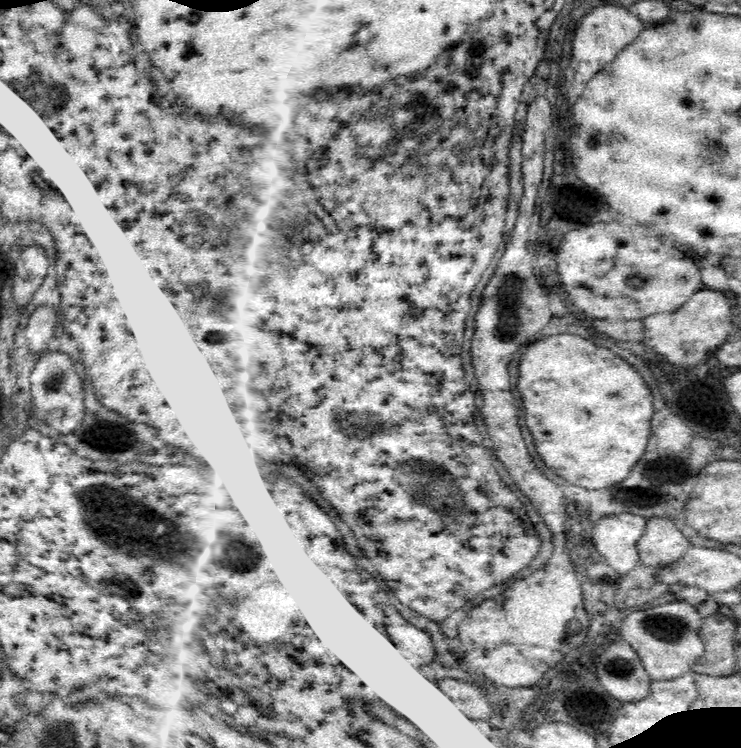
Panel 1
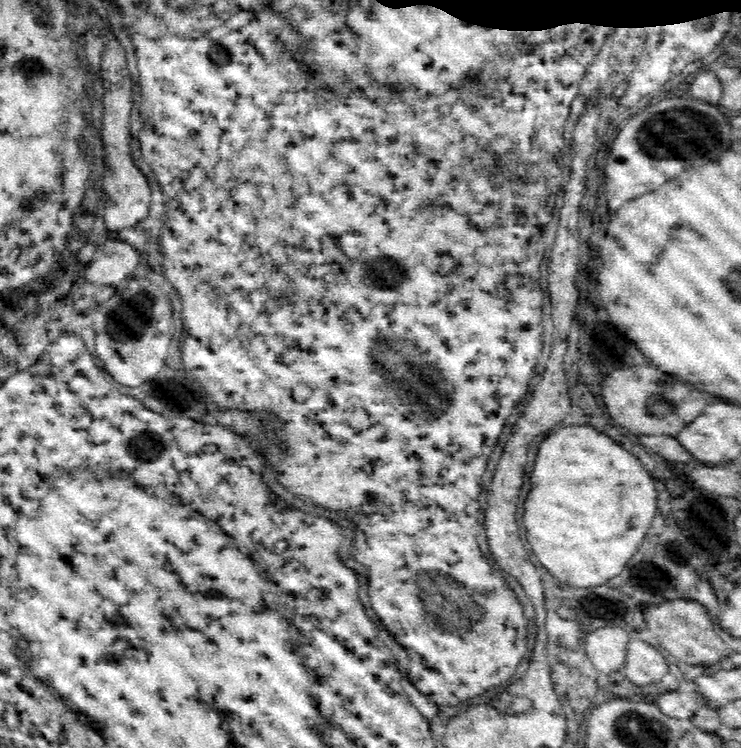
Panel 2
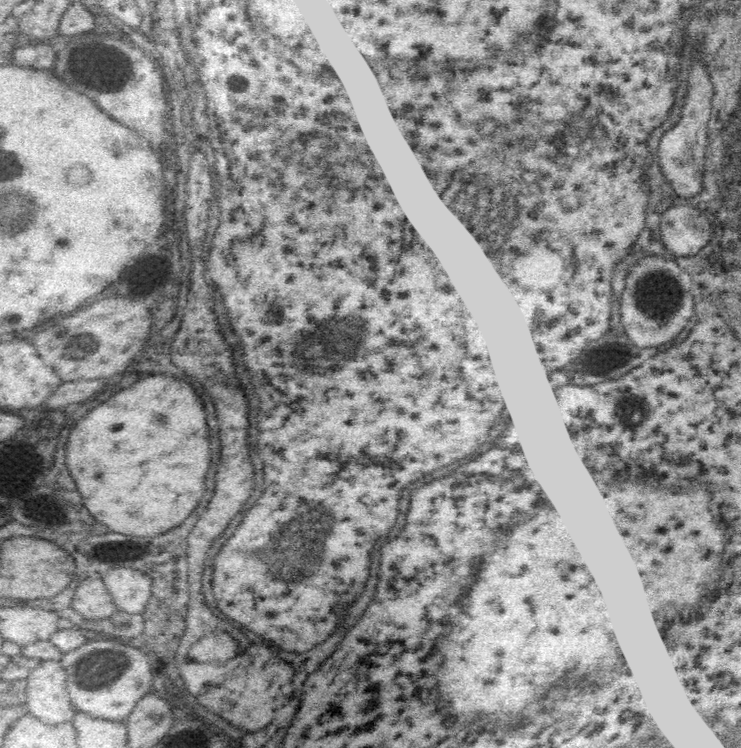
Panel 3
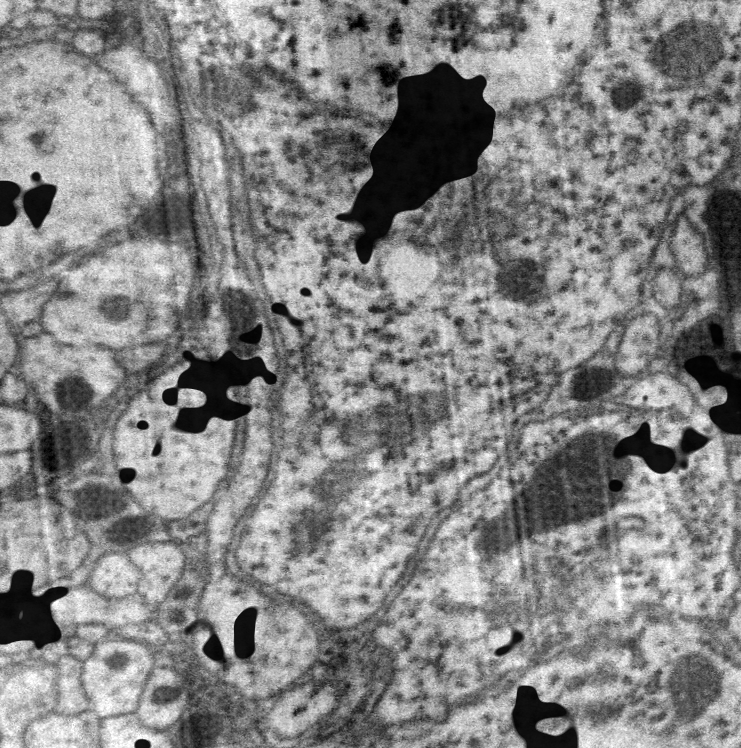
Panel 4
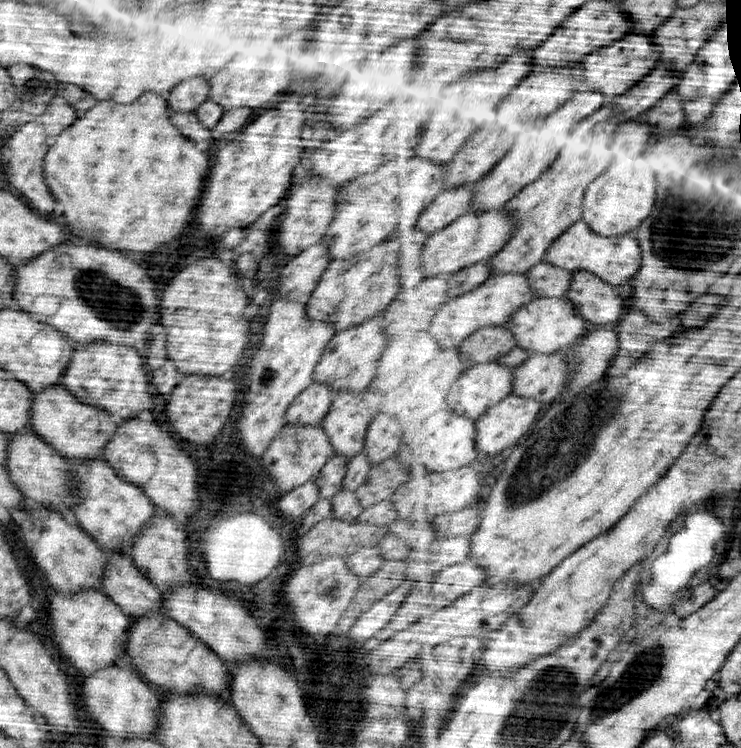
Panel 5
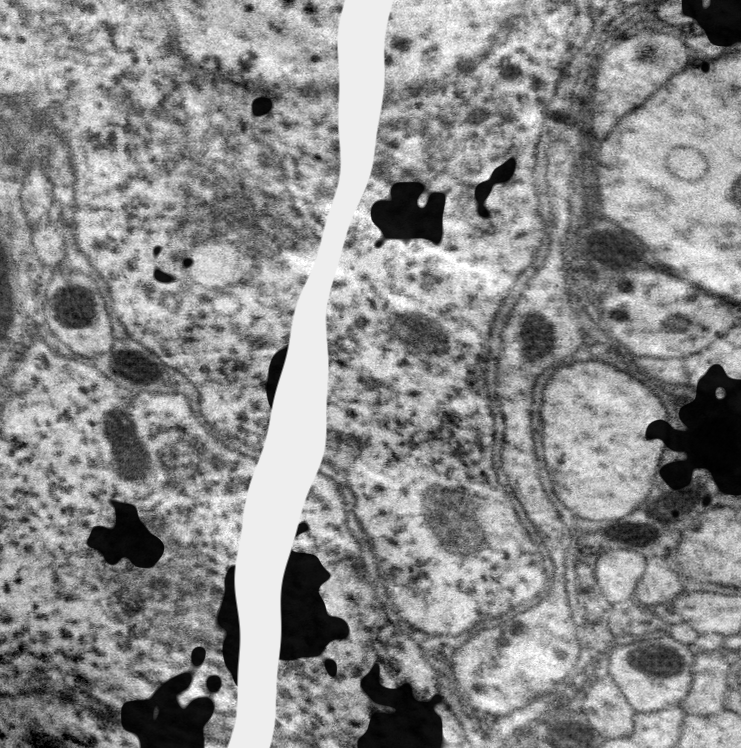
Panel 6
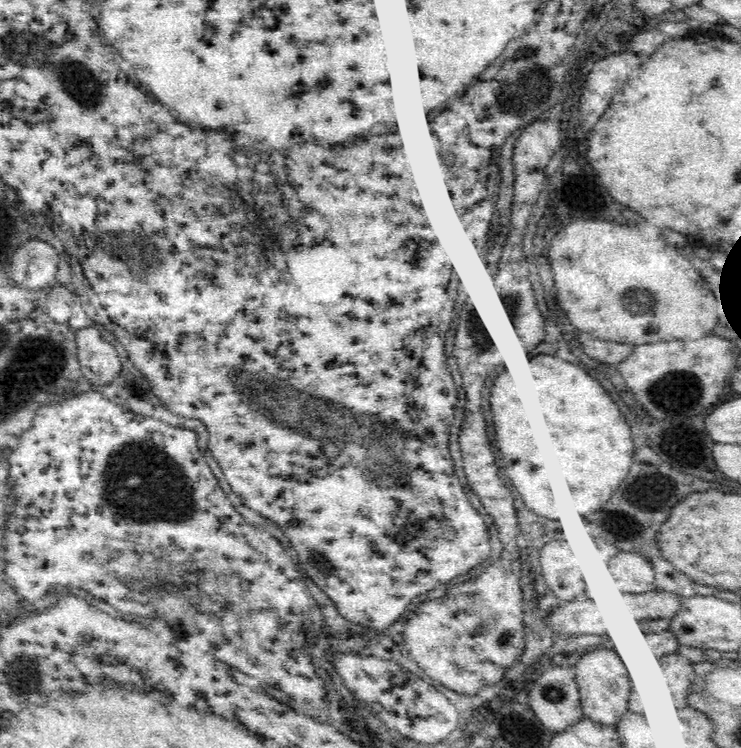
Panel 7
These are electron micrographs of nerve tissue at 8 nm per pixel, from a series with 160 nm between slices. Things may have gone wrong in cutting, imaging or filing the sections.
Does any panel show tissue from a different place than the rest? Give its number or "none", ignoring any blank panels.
5

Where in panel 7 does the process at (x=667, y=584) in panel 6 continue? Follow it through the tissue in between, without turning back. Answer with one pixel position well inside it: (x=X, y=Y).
(x=629, y=572)

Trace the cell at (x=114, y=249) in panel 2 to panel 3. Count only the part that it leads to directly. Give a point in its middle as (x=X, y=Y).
(x=684, y=232)

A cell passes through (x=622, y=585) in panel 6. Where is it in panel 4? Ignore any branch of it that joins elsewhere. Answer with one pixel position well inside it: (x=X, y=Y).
(x=161, y=565)

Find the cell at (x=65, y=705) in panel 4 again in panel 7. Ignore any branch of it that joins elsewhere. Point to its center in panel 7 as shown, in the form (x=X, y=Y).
(x=673, y=674)

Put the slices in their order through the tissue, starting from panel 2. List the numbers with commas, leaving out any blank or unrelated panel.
2, 3, 6, 1, 4, 7

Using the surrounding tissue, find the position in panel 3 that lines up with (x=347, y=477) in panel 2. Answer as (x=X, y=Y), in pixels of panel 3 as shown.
(x=386, y=440)

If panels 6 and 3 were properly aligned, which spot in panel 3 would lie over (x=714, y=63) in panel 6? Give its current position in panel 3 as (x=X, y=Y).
(x=44, y=75)

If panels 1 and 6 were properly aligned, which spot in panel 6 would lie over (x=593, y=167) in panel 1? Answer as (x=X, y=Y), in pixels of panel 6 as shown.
(x=628, y=201)

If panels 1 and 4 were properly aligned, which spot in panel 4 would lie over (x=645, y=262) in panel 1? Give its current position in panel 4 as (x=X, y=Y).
(x=99, y=294)

